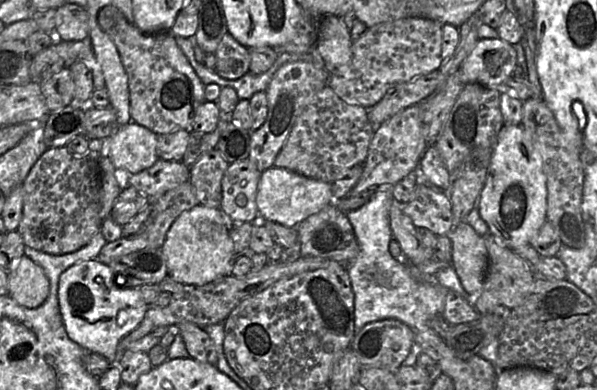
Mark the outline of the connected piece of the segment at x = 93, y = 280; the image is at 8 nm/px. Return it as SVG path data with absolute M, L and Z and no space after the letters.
M97 259L78 262L65 270L59 280L58 298L61 315L69 338L87 352L102 355L112 364L117 360L119 342L143 321L149 306L138 287L120 288L115 284L115 272Z

